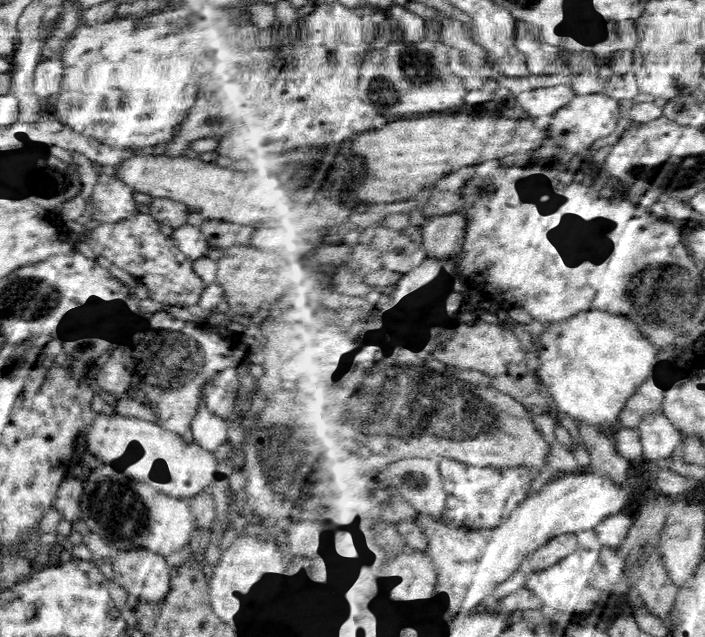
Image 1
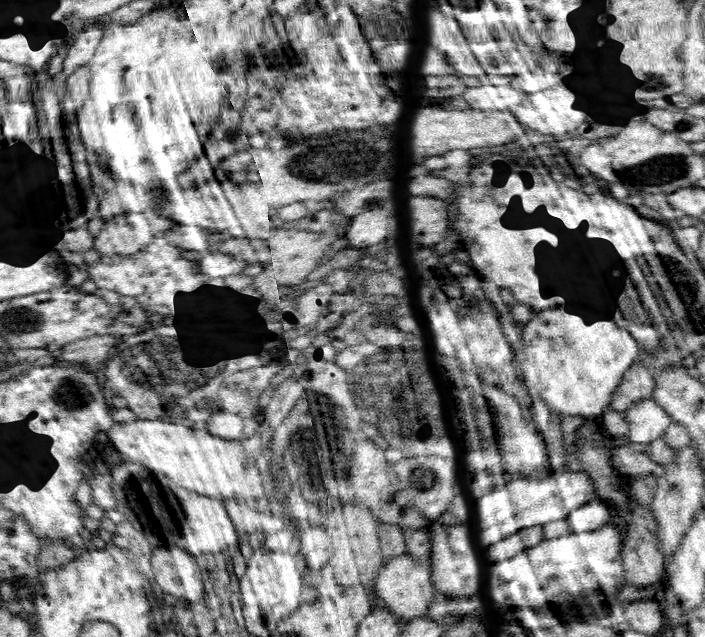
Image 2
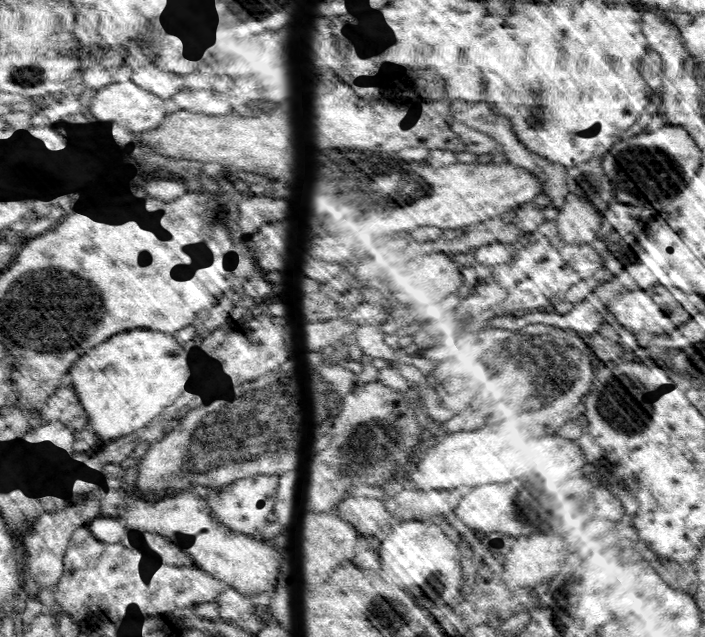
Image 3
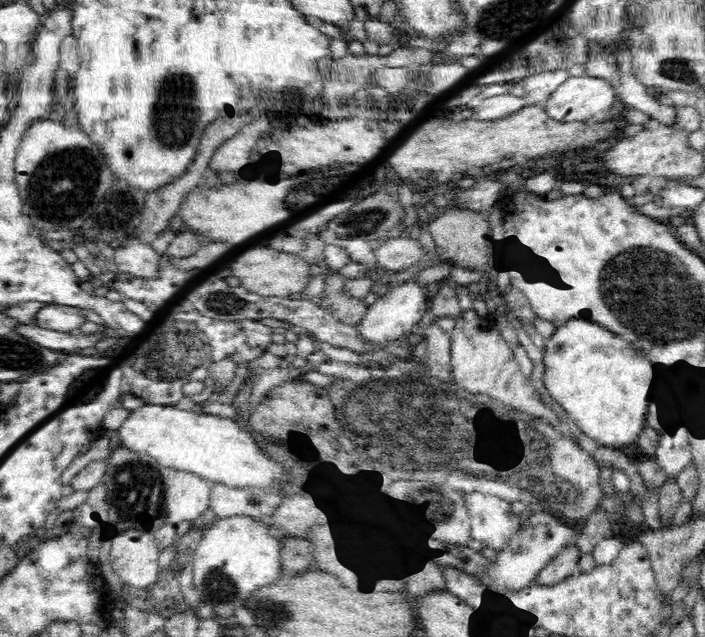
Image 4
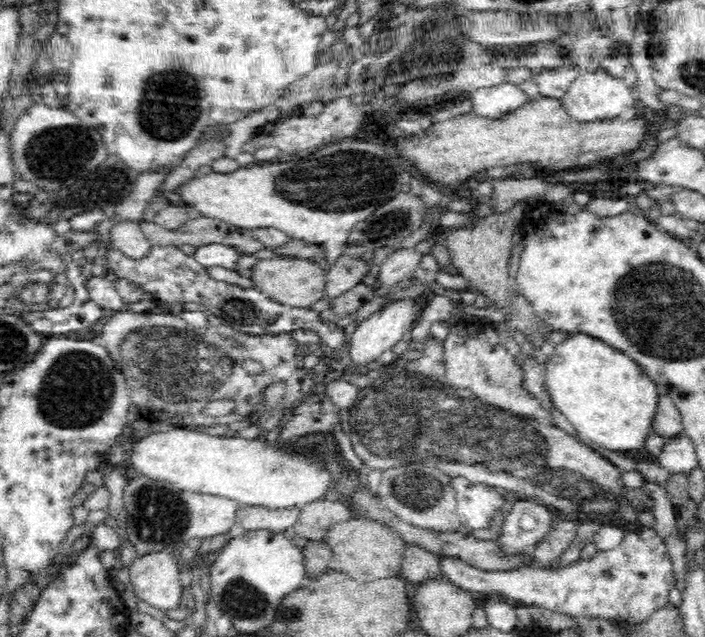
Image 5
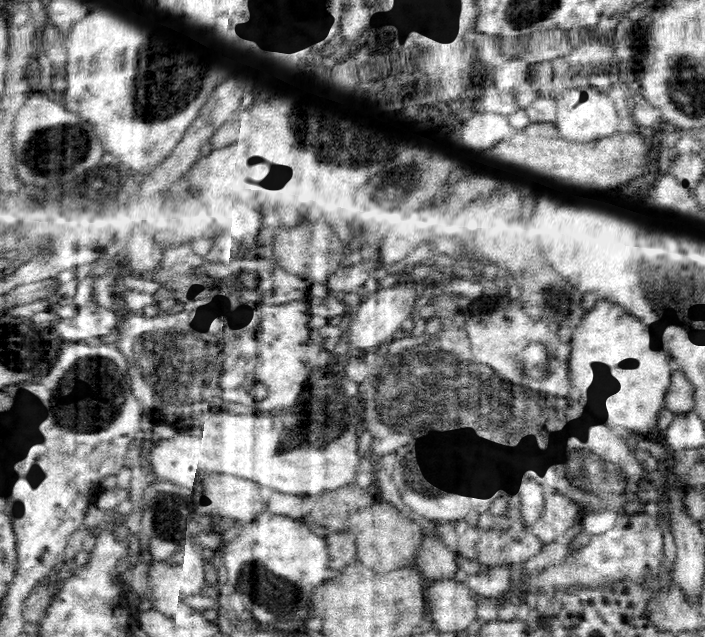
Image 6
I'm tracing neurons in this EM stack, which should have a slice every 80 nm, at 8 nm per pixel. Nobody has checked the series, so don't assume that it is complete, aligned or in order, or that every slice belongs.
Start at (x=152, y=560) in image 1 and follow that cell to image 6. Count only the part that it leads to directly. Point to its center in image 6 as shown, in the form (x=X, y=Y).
(x=172, y=588)

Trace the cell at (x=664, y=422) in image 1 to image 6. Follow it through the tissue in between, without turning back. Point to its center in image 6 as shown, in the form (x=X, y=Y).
(x=688, y=431)

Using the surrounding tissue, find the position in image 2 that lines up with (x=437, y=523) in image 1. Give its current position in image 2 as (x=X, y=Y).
(x=435, y=519)

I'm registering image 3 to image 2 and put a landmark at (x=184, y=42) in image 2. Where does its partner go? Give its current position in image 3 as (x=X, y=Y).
(x=540, y=28)

